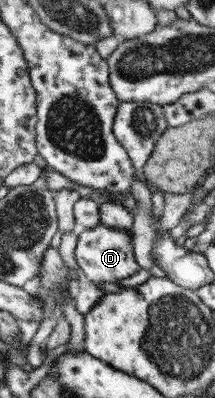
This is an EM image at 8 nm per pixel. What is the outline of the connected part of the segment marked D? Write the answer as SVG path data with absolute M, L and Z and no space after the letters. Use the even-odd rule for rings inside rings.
M103 223L89 230L79 230L76 244L76 260L85 274L85 279L99 285L102 282L118 282L139 272L140 263L136 260L134 231L110 228Z

